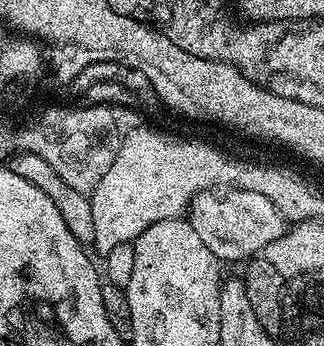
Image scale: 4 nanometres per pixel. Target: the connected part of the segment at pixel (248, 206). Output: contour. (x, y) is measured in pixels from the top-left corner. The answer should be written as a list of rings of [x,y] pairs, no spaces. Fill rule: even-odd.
[[[204,189],[196,193],[189,205],[188,220],[194,231],[197,232],[202,243],[206,244],[207,254],[222,261],[245,262],[261,254],[266,246],[280,239],[288,228],[287,220],[278,212],[266,195],[261,195],[256,191],[242,191],[241,189]]]

